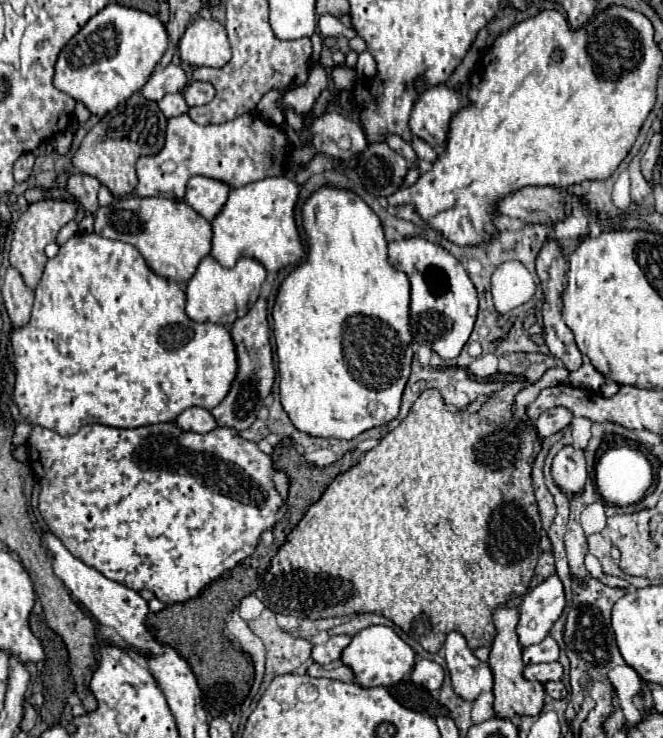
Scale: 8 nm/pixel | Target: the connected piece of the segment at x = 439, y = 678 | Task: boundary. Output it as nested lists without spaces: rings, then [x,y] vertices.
[[[420,659],[412,669],[412,681],[430,691],[442,687],[444,675],[446,673],[444,673],[442,665],[438,665],[436,661],[430,661],[430,659]]]

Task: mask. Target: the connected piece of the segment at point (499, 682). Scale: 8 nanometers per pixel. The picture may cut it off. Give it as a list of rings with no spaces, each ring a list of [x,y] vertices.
[[[496,607],[494,609],[494,625],[496,625],[496,639],[490,649],[488,665],[494,673],[494,711],[496,717],[510,719],[514,715],[538,715],[544,707],[544,685],[540,681],[524,679],[524,661],[520,641],[516,637],[516,621],[520,619],[520,611],[514,607]]]

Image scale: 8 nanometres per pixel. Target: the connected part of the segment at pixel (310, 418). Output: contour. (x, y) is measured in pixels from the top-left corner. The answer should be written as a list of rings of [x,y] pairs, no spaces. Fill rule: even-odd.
[[[322,187],[318,189],[304,205],[302,209],[304,217],[304,229],[308,233],[308,259],[298,265],[282,283],[282,289],[276,295],[274,303],[274,323],[276,323],[276,347],[278,347],[278,375],[280,375],[280,403],[282,409],[288,413],[292,425],[300,433],[308,433],[312,437],[336,437],[336,439],[354,439],[360,433],[380,427],[384,423],[390,423],[392,419],[398,417],[400,411],[400,401],[404,387],[410,379],[412,371],[412,359],[414,359],[414,337],[412,337],[412,327],[410,327],[410,281],[404,271],[396,271],[388,263],[388,243],[384,239],[384,231],[380,225],[378,215],[352,191],[346,189],[332,189],[332,187]]]

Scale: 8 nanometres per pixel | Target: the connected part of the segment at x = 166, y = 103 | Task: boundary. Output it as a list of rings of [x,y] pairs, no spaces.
[[[180,93],[166,95],[164,99],[158,101],[158,105],[160,105],[160,111],[166,115],[166,119],[178,117],[178,115],[182,115],[182,113],[188,111],[188,105],[186,105],[186,101],[184,101],[184,97]]]

